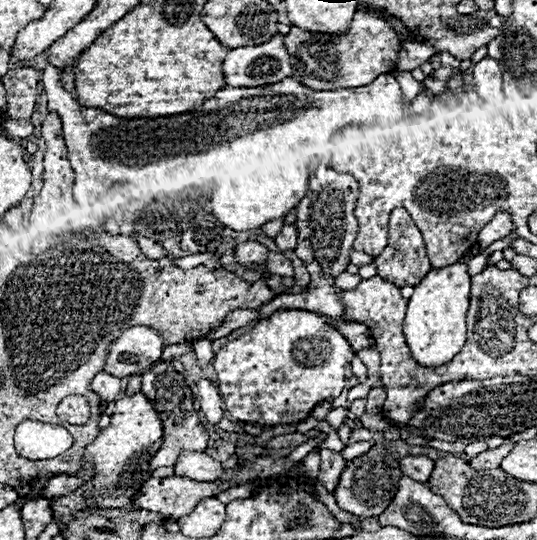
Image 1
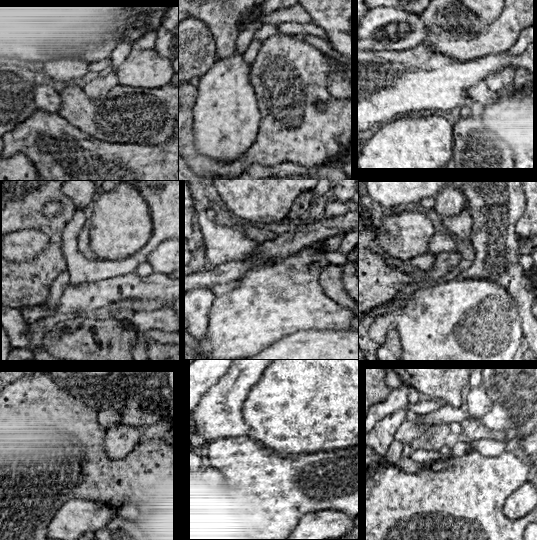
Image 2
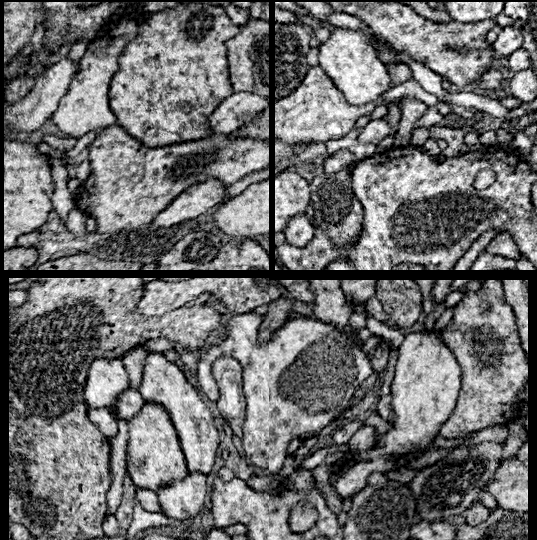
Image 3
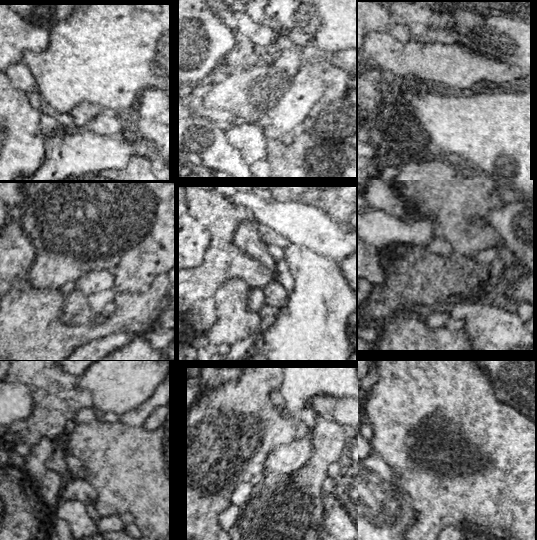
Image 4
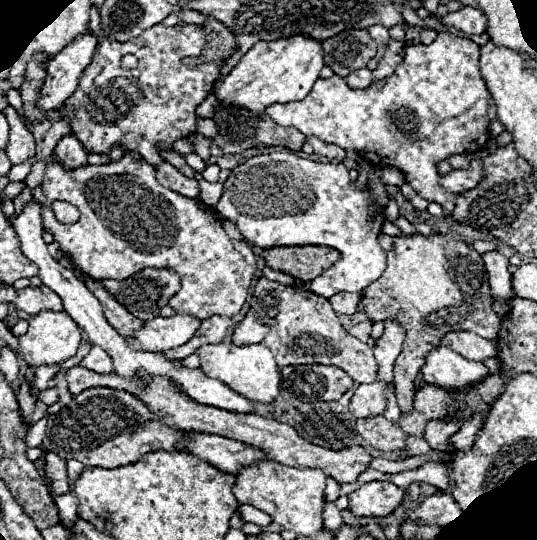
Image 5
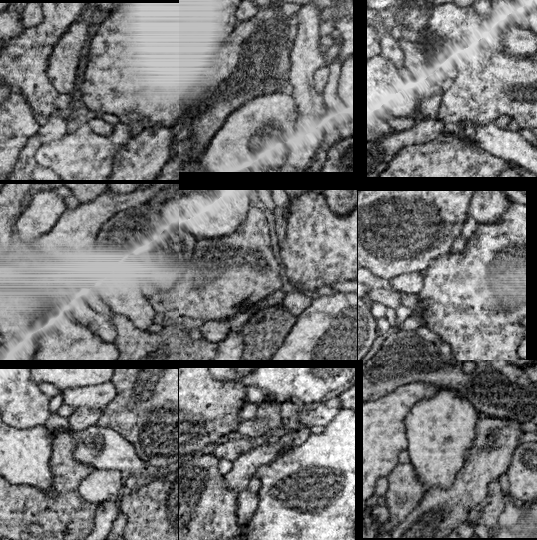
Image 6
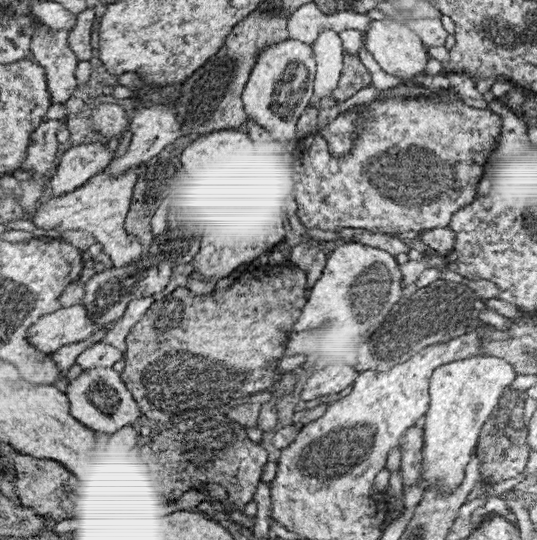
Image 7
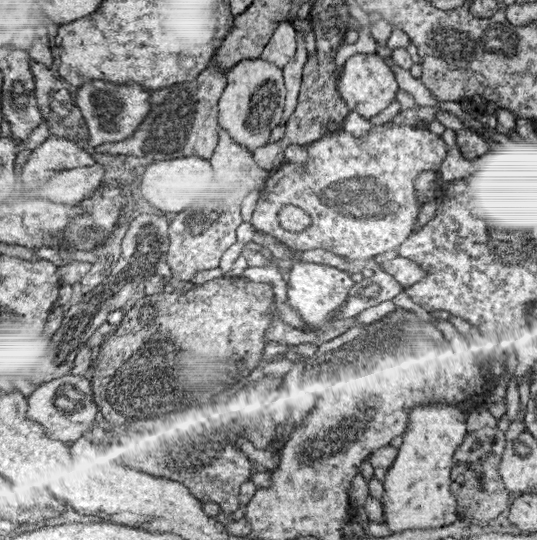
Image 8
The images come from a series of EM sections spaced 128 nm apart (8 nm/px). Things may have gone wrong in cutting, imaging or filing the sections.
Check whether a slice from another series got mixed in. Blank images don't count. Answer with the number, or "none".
4

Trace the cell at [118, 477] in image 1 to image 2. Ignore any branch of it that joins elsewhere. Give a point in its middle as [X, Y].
[121, 224]

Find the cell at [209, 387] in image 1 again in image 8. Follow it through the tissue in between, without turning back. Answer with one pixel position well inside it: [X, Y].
[308, 497]

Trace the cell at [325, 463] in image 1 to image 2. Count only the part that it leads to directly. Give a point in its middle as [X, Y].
[329, 279]

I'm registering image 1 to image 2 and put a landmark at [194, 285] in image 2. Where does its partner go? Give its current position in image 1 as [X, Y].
[205, 488]

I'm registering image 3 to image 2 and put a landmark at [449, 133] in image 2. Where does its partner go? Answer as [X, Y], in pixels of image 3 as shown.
[310, 197]

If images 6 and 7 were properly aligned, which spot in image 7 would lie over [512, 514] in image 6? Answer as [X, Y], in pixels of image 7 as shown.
[531, 470]

